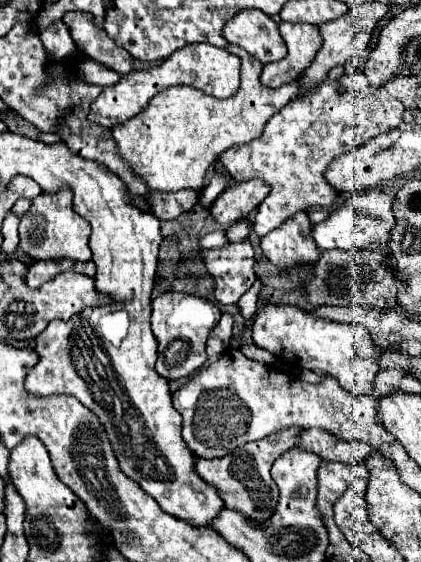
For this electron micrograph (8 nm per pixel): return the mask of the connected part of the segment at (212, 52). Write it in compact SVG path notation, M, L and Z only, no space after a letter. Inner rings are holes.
M207 44L187 46L171 54L171 58L167 58L163 64L153 66L149 70L141 70L141 72L135 70L127 76L121 76L119 84L103 88L99 98L91 104L89 118L91 122L97 122L99 126L115 128L123 124L125 120L137 116L149 104L153 96L157 96L161 90L171 88L171 86L191 86L215 98L231 98L239 90L239 70L241 70L239 58L229 54L223 48L215 48Z

